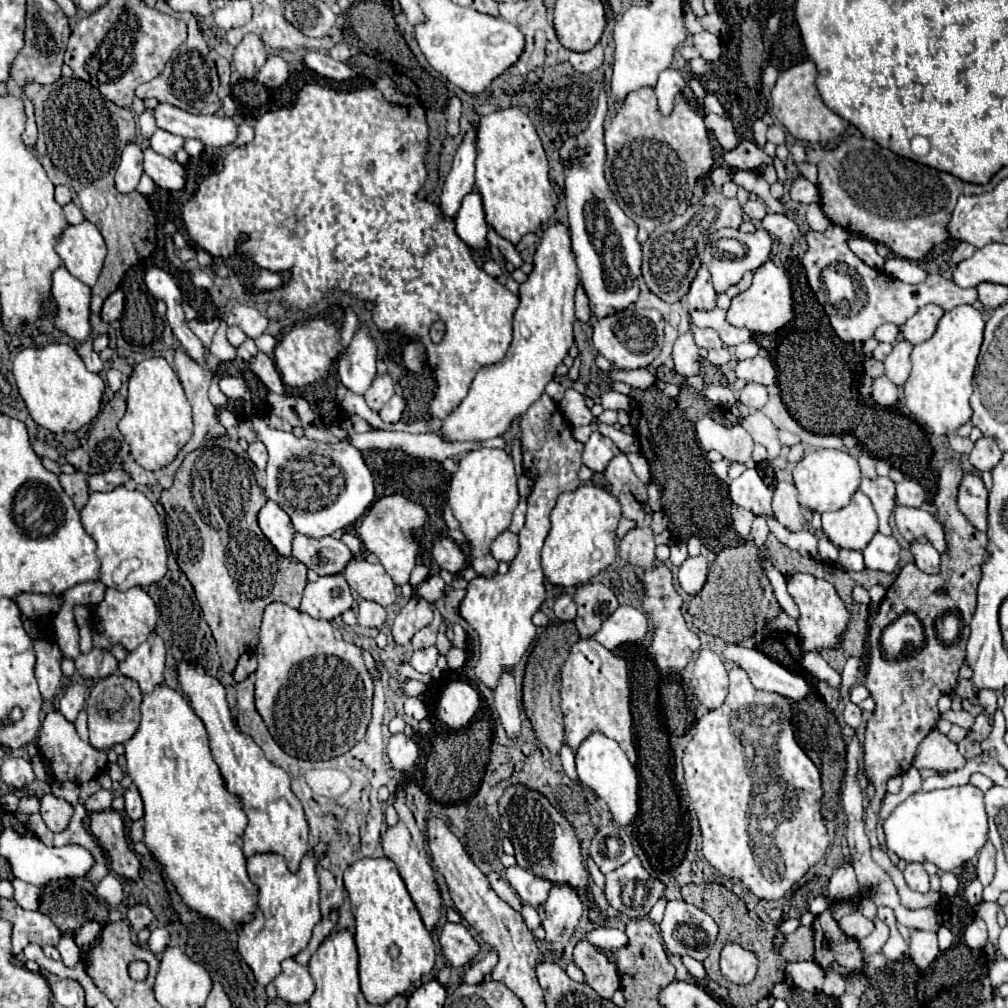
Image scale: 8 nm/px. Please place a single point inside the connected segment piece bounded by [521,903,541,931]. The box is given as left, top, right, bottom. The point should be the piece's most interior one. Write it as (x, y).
(529, 914)

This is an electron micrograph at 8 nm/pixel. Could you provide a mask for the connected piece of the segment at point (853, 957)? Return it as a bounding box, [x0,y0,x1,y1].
[813,911,861,973]

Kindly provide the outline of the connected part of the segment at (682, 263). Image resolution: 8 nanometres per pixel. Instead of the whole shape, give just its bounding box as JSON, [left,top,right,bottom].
[641,191,743,303]

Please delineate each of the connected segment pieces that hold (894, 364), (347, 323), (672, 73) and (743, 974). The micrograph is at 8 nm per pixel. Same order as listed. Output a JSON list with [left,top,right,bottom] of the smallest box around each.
[[885,339,911,387],[341,305,357,345],[655,69,685,113],[721,943,757,985]]

